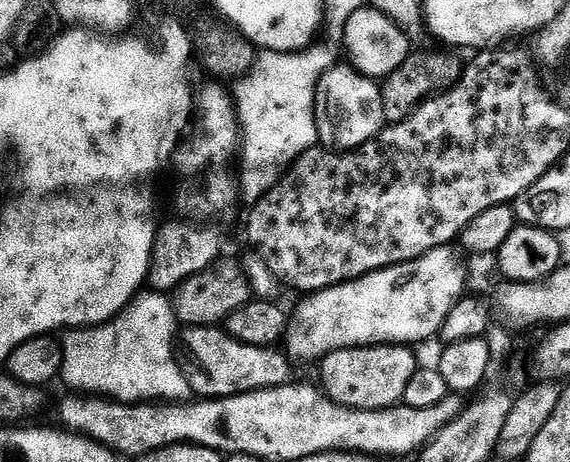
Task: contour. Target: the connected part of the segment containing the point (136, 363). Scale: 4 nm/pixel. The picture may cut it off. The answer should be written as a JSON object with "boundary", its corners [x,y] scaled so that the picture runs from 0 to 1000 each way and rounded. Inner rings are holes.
{"boundary":[[[256,632],[256,647],[246,647],[244,639],[237,641],[233,652],[242,656],[242,667],[235,667],[235,675],[228,675],[228,684],[207,684],[205,701],[200,710],[186,710],[186,719],[172,719],[172,727],[137,727],[137,736],[123,736],[123,762],[109,762],[109,812],[107,820],[116,823],[116,831],[123,840],[132,840],[130,848],[137,853],[156,853],[160,859],[177,859],[191,868],[207,868],[211,874],[244,877],[258,870],[326,870],[337,857],[337,823],[332,812],[319,807],[319,797],[312,790],[312,762],[305,755],[305,742],[312,736],[312,716],[316,703],[312,684],[305,675],[305,662],[296,639]]]}

